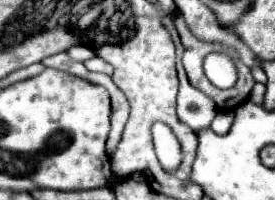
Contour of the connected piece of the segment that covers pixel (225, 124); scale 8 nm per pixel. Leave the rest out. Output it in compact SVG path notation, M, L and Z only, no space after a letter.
M219 111L212 121L210 128L218 135L225 135L229 132L234 121L234 113L230 111Z

